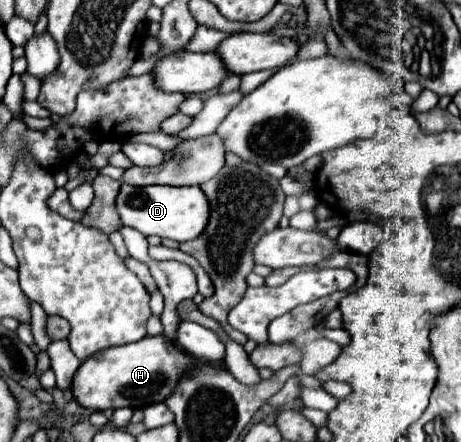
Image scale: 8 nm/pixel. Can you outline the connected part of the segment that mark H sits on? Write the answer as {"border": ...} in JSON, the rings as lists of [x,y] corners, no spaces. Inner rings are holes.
{"border":[[[165,335],[143,337],[135,343],[97,351],[89,359],[85,359],[77,369],[71,393],[81,407],[91,411],[145,407],[145,403],[157,403],[169,397],[179,377],[189,367],[189,355],[183,355]]]}

